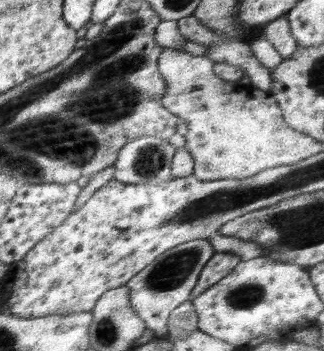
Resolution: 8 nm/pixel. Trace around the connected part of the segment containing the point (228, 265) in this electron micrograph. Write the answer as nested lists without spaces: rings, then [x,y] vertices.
[[[220,251],[206,262],[204,269],[200,272],[197,283],[192,289],[191,298],[197,297],[216,282],[223,279],[228,272],[232,272],[240,263],[240,256],[234,252]]]

